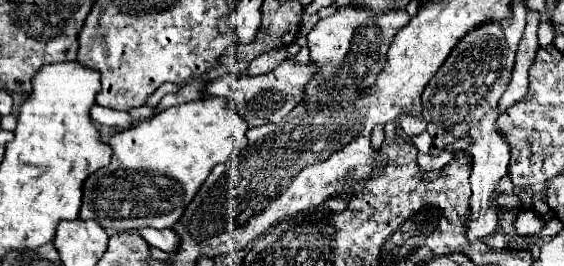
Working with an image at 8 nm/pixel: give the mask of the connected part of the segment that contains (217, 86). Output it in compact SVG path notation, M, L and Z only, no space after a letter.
M290 60L282 62L280 66L276 66L272 72L262 74L262 76L222 76L218 80L206 82L204 86L204 96L206 98L226 98L226 102L232 106L232 110L236 110L242 120L248 122L250 128L262 126L266 122L274 122L274 114L276 114L276 122L280 122L296 104L302 102L302 88L306 86L306 82L310 80L310 76L314 74L314 66L306 64L306 66L296 66Z

